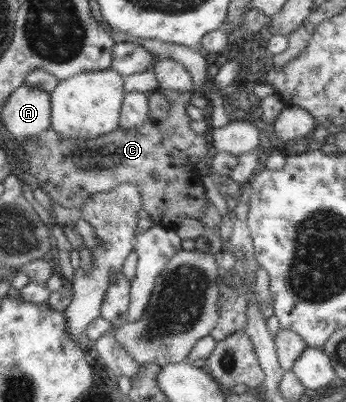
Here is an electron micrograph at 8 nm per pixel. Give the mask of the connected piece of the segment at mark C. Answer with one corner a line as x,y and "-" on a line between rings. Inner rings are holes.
157,89
153,92
153,94
148,97
149,100
149,117
148,121
141,125
140,128
121,128
118,126
117,129
103,134
98,138
75,138
71,140
71,138
63,138
61,134
57,134
53,128
47,129
41,134
37,134
37,136
29,136
29,138
25,138
25,143
21,143
24,147
25,153
28,155
29,162
29,172
27,177
31,180
33,185
41,188
45,193
47,193
48,197
51,198
54,203
58,203
61,206
79,209
79,207
83,206
83,202
85,202
85,198
89,198
89,196
96,194
97,192
105,192
109,190
113,190
115,186
125,183
131,182
137,186
139,186
139,190
141,190
141,199
143,199
143,207
141,209
145,209
149,214
149,218
155,224
161,224
168,228
176,228
179,223
183,223
185,219
201,219
203,215
205,215
205,211
207,211
207,207
209,207
209,199
205,196
205,187
202,184
202,175
199,173
197,169
197,164
201,162
210,147
209,142
206,141
206,134
199,134
189,126
190,118
187,116
186,107
190,103
192,93
189,91
173,91
173,90
164,90

